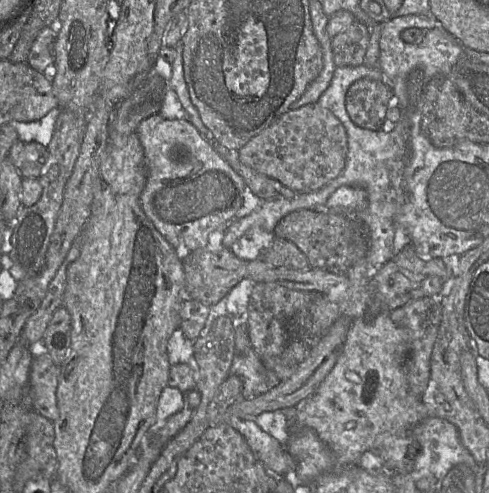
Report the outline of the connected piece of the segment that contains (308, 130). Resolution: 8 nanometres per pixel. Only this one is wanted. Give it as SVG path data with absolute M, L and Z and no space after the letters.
M317 102L303 105L298 109L289 109L239 149L240 161L243 164L260 174L278 180L297 193L318 190L336 178L344 169L347 153L348 138L345 127L330 110Z

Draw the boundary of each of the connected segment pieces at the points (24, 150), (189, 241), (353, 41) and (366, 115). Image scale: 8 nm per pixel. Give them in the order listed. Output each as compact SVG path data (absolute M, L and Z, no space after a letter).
M16 139L9 149L7 158L23 178L38 178L48 155L47 147L42 144Z
M154 114L142 120L135 133L144 150L146 184L140 194L144 213L179 255L181 251L206 248L211 232L225 231L233 221L238 220L237 214L243 205L245 181L190 121L167 120Z
M355 20L348 29L337 34L332 39L332 53L336 67L363 65L369 46L370 36L371 29L357 20Z
M362 78L349 88L346 109L356 125L370 130L382 130L393 101L394 92L387 81Z

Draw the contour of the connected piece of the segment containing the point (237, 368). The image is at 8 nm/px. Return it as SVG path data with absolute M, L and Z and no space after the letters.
M253 349L235 354L230 374L242 379L241 397L246 399L267 392L278 382Z

